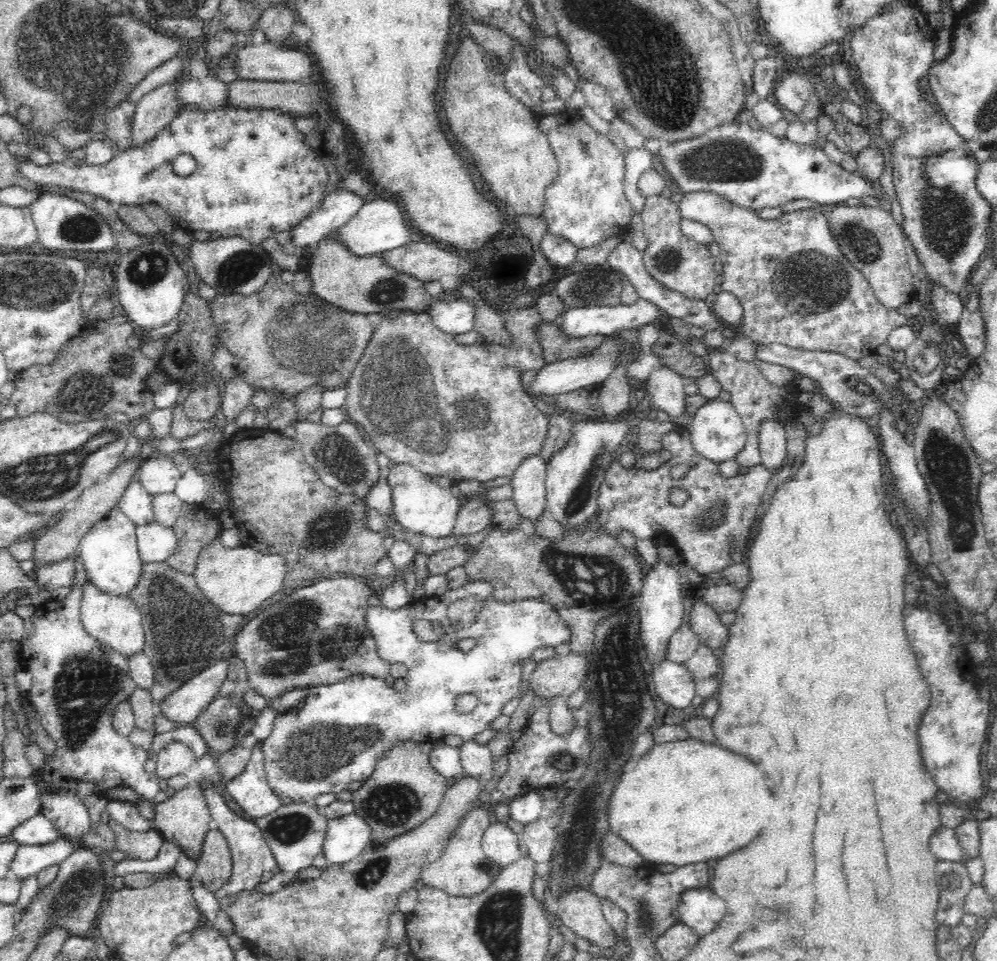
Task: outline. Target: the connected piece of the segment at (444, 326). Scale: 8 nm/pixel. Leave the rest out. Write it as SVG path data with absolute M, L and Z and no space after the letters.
M458 295L434 302L428 312L432 316L433 326L452 338L475 329L475 307L470 300Z

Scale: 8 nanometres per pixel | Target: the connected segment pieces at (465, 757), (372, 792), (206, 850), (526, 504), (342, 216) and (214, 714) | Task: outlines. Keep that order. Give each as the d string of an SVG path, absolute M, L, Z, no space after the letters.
M466 740L459 747L463 776L472 776L485 783L493 778L493 760L487 745Z
M398 740L378 756L371 776L353 793L356 815L371 827L371 841L386 846L396 836L420 827L442 805L448 780L430 764L432 741Z
M213 827L208 830L192 878L210 892L220 890L232 872L232 852L225 836Z
M532 455L523 460L511 474L510 486L513 488L512 499L518 514L528 518L534 524L546 510L546 461L542 455Z
M348 190L327 192L318 210L290 230L293 232L293 244L297 252L302 247L315 246L328 237L332 230L346 224L364 203L363 196Z
M214 696L210 704L199 713L198 718L192 725L206 740L210 755L216 760L216 754L226 752L236 744L238 736L238 726L240 726L240 716L242 716L242 698L232 696L232 698L222 698Z

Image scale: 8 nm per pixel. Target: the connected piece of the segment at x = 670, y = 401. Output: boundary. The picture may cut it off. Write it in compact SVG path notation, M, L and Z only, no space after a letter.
M662 367L653 371L646 380L644 392L650 394L652 404L659 410L664 410L673 418L685 418L684 385L686 380L670 368Z

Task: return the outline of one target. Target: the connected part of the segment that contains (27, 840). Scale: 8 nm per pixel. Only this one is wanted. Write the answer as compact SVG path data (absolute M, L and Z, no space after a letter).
M38 814L14 829L9 837L23 846L44 846L56 842L61 836L62 834L46 816Z

